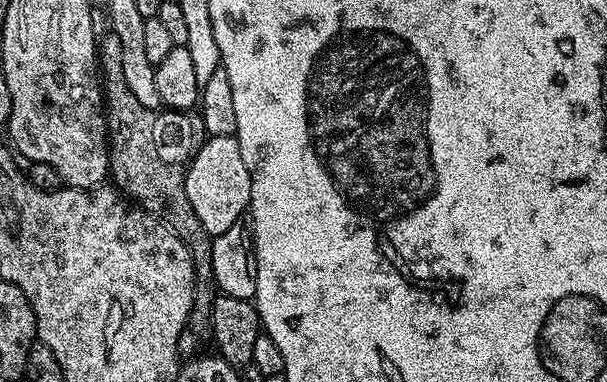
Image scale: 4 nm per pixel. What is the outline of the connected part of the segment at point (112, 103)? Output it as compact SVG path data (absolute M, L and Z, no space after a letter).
M111 31L99 38L98 69L102 74L106 110L108 167L111 180L116 180L115 188L177 233L192 256L192 266L196 269L196 297L180 333L180 352L195 354L200 340L212 332L212 312L218 296L212 262L213 236L198 223L198 215L194 215L194 207L190 207L190 199L186 199L184 182L188 162L206 140L204 121L196 111L157 111L142 107L126 83L126 74L122 71L122 43Z

